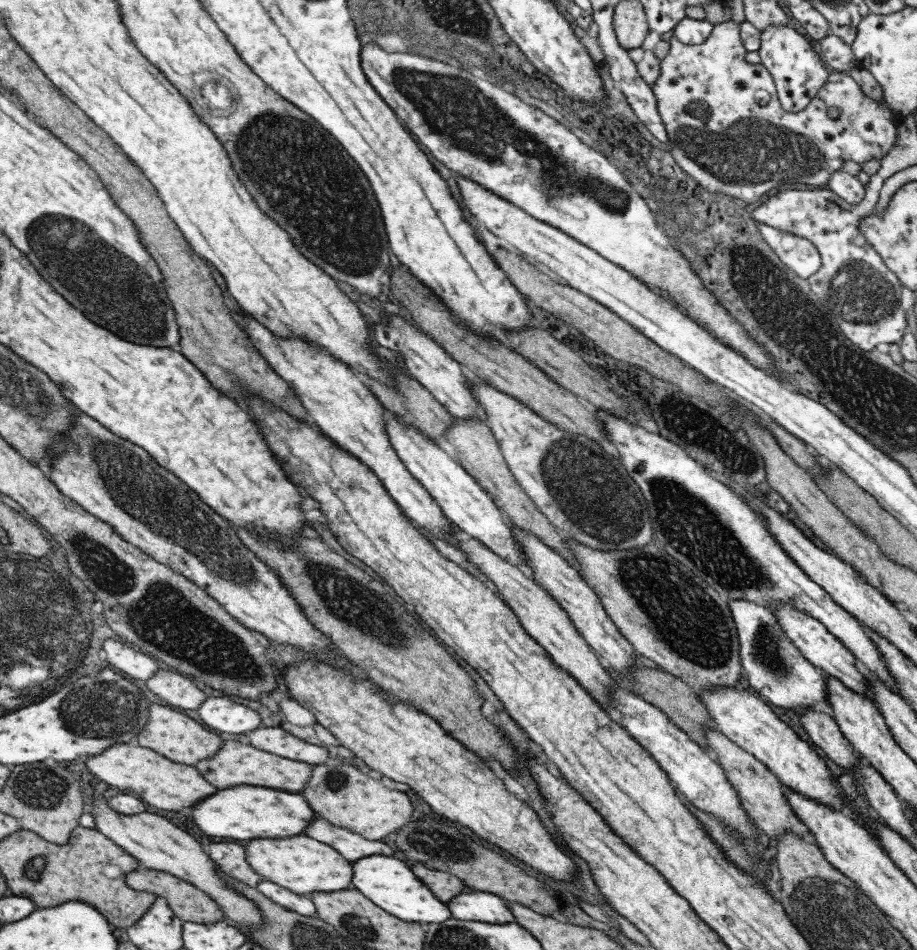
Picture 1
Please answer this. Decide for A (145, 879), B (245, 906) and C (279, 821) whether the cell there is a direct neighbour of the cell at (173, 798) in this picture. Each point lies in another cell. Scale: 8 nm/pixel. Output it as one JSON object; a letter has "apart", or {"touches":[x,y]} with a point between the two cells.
{"A":"apart","B":{"touches":[160,812]},"C":{"touches":[197,802]}}

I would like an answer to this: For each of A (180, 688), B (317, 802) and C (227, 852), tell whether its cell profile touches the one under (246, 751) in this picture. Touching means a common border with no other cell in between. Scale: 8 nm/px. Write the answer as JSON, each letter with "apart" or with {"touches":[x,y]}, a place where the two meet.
{"A":"apart","B":{"touches":[307,780]},"C":"apart"}

